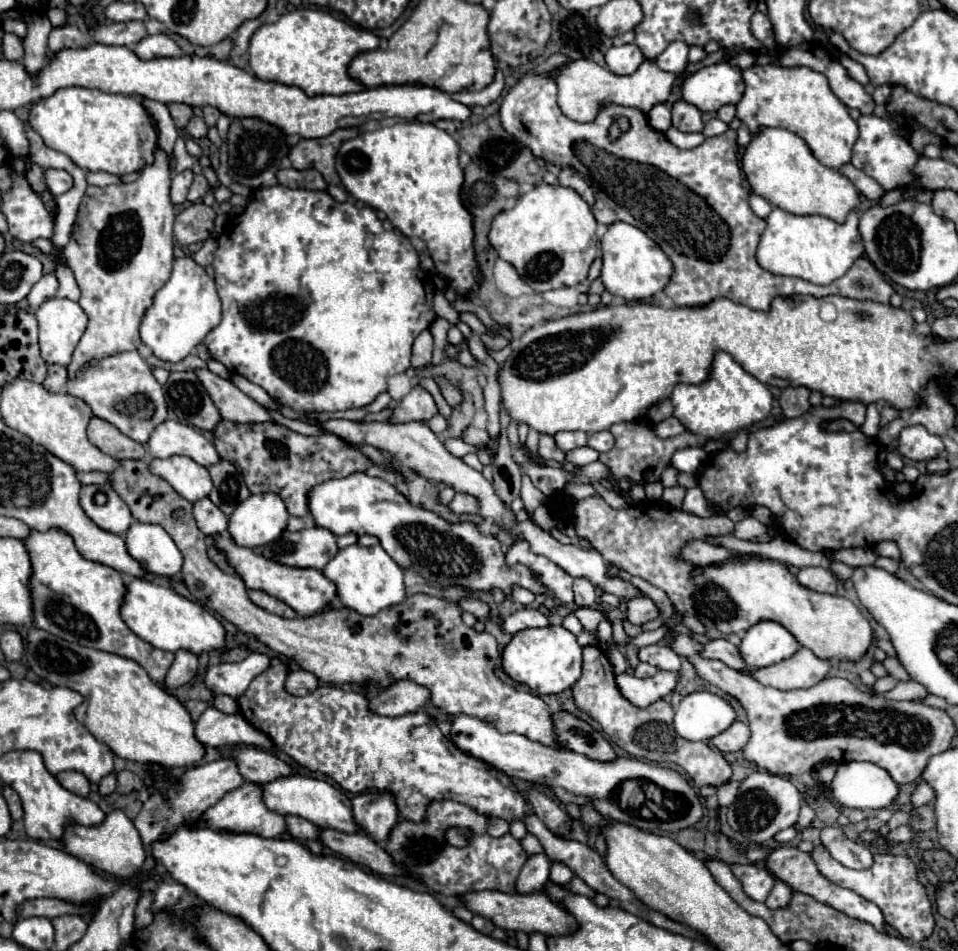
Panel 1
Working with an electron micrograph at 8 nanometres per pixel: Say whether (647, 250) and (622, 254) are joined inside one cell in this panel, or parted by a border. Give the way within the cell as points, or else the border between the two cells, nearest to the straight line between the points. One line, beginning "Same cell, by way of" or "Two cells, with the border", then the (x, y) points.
Same cell, by way of (643, 254)

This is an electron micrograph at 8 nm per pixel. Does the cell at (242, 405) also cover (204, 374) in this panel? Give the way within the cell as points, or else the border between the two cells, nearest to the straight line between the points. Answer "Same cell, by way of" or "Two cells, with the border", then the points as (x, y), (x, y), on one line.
Same cell, by way of (225, 386)

